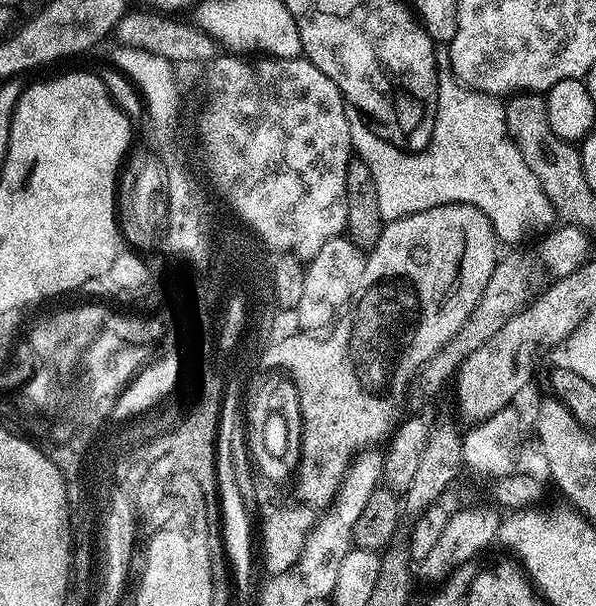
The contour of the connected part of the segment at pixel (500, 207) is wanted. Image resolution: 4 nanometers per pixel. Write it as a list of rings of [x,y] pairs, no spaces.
[[[447,44],[435,46],[436,72],[440,74],[438,83],[438,111],[432,132],[432,141],[423,153],[406,153],[396,148],[376,133],[357,105],[345,104],[346,119],[350,127],[350,139],[357,156],[364,160],[374,175],[374,187],[378,191],[378,211],[385,222],[402,219],[406,215],[414,215],[418,211],[426,211],[430,207],[443,205],[469,205],[478,207],[490,219],[497,238],[504,241],[520,241],[531,235],[535,229],[544,231],[557,220],[552,210],[546,191],[542,191],[542,183],[526,167],[526,159],[522,159],[522,151],[512,142],[506,127],[505,102],[491,93],[480,93],[460,84],[452,74],[452,64],[448,58]]]

